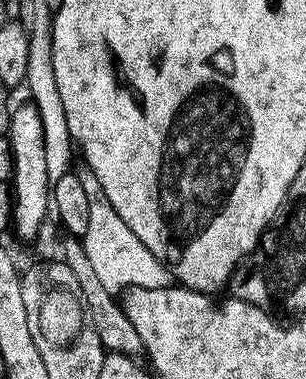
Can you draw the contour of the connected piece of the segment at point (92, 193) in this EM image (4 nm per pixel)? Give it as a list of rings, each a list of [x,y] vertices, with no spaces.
[[[83,166],[77,172],[80,185],[83,186],[84,194],[88,197],[88,229],[81,236],[84,253],[87,255],[89,264],[100,279],[100,284],[111,293],[121,293],[127,287],[143,287],[144,289],[160,289],[169,287],[172,277],[168,271],[158,262],[158,259],[148,253],[148,249],[124,225],[124,221],[112,209],[110,202],[104,197],[104,189],[100,189],[100,183],[92,173],[92,169]]]

